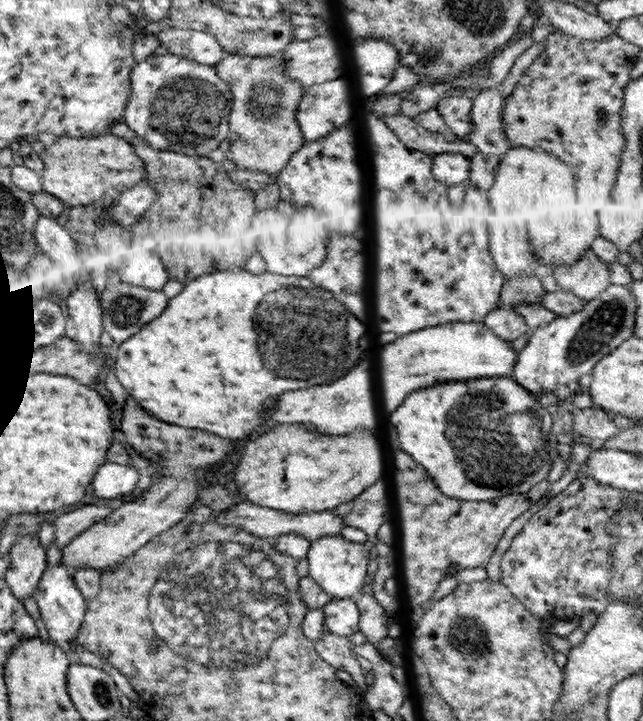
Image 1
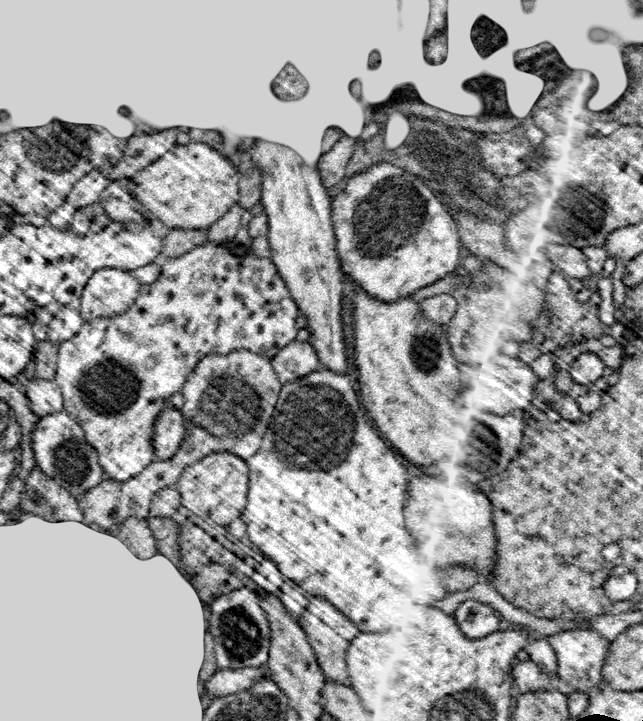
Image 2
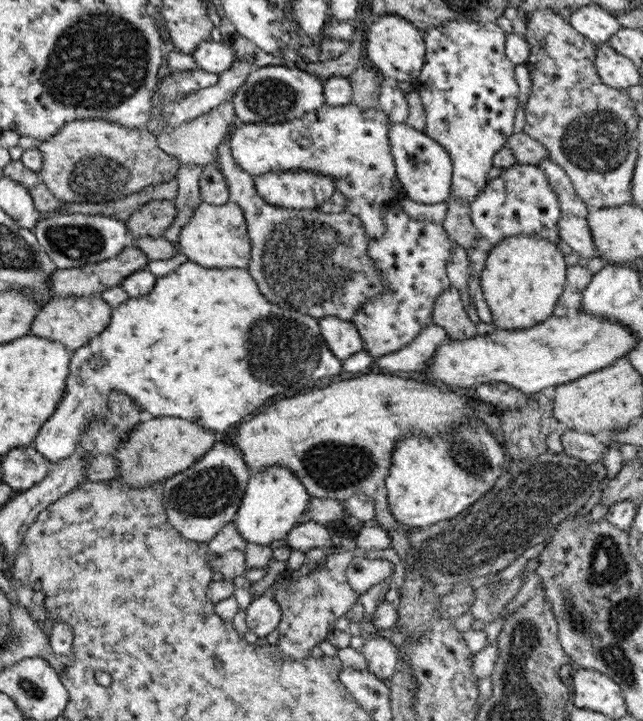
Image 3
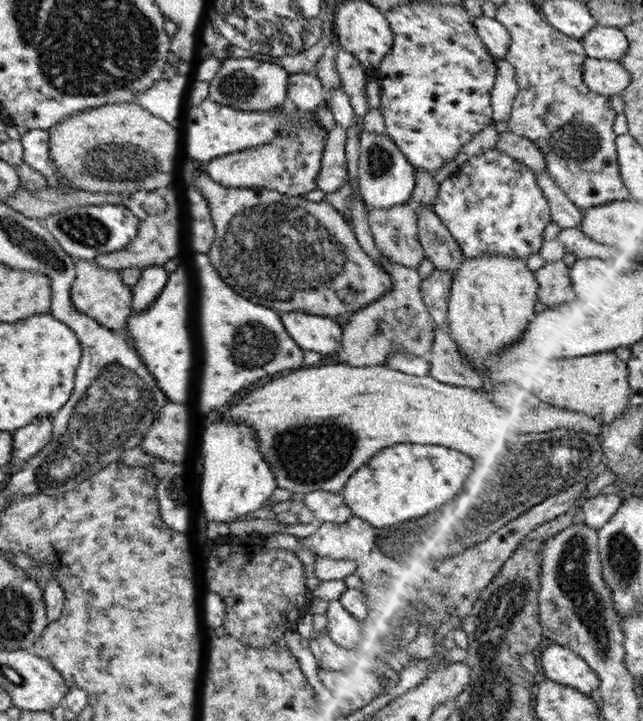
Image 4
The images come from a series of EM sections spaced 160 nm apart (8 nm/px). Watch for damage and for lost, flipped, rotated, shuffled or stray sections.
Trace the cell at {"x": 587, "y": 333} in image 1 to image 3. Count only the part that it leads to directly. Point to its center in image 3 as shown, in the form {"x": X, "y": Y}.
{"x": 617, "y": 292}

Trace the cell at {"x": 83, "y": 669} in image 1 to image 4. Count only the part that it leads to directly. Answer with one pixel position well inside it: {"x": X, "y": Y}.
{"x": 34, "y": 686}

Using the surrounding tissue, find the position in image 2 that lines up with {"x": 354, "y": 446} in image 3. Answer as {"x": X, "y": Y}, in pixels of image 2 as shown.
{"x": 398, "y": 325}

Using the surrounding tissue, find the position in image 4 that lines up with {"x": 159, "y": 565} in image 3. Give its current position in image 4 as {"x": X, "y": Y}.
{"x": 156, "y": 556}

